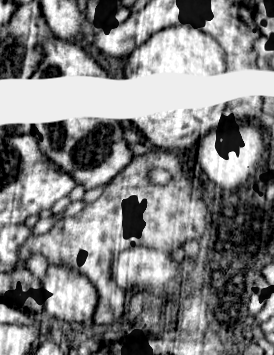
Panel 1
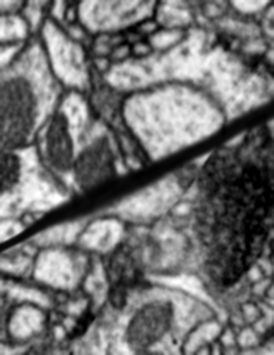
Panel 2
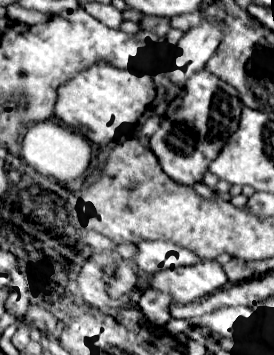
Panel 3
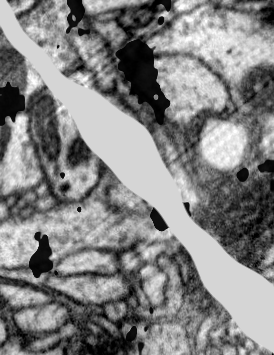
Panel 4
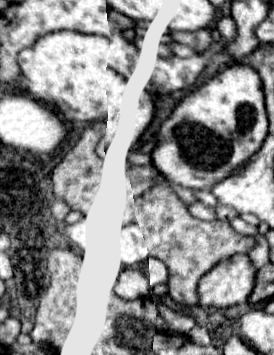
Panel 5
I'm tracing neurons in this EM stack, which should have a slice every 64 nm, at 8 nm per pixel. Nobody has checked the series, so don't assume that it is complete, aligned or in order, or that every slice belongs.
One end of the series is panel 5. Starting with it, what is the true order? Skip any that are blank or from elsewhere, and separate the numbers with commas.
5, 1, 2, 3, 4

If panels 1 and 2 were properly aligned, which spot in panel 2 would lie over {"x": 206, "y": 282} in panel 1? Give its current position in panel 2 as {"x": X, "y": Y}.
{"x": 205, "y": 240}

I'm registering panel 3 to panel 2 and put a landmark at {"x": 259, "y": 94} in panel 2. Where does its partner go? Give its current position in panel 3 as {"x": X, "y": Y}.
{"x": 18, "y": 62}

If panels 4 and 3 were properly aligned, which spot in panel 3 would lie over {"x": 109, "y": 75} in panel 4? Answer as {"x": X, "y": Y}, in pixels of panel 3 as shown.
{"x": 177, "y": 86}

